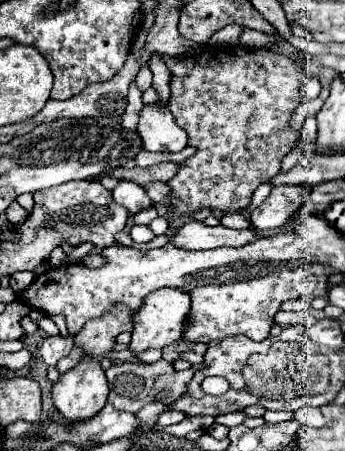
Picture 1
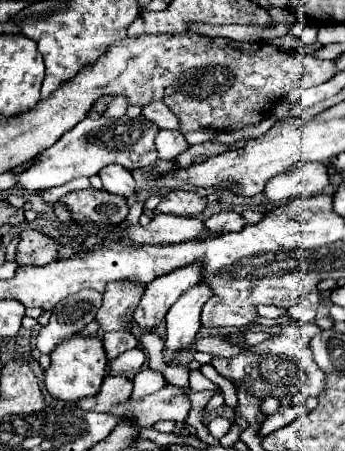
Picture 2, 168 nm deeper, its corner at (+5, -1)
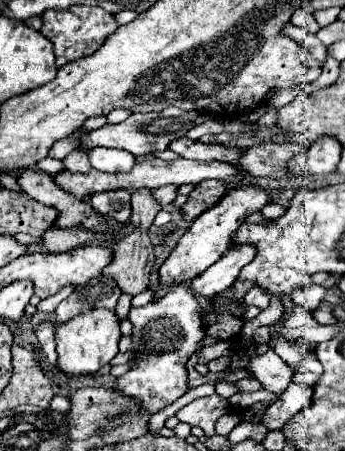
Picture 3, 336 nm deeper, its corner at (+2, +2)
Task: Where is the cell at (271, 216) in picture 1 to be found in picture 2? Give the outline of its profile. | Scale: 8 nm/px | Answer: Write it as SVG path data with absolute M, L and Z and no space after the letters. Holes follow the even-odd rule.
M300 162L290 170L274 176L266 184L266 198L270 204L280 206L298 194L318 194L328 186L328 166L322 162Z

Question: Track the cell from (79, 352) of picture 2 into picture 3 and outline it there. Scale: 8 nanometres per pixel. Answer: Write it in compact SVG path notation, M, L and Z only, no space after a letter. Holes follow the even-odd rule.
M89 309L71 321L57 327L57 369L67 377L91 377L117 355L119 343L119 319L107 309Z

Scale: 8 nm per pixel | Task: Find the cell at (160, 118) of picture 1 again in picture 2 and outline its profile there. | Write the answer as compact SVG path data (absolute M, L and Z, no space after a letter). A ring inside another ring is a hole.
M160 130L158 132L156 150L162 160L172 160L178 154L186 152L188 148L190 148L190 144L186 142L186 138L178 130Z

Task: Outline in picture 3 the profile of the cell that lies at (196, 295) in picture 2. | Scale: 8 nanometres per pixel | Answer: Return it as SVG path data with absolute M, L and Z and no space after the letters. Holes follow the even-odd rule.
M253 247L227 249L225 255L215 265L211 265L205 273L201 273L197 279L191 281L193 293L209 301L213 295L227 291L231 283L237 279L241 267L253 261L253 257L255 257Z

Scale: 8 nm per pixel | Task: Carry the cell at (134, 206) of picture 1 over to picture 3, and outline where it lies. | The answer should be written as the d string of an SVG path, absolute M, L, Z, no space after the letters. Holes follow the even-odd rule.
M97 147L89 153L89 161L93 169L103 173L127 173L135 165L135 157L123 149L105 149Z

